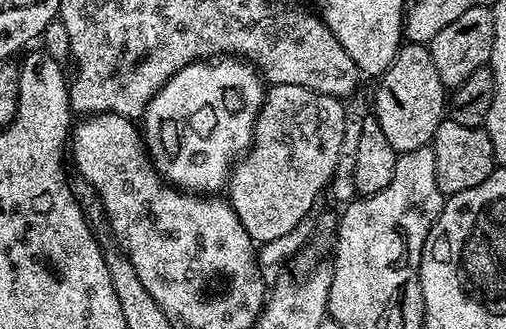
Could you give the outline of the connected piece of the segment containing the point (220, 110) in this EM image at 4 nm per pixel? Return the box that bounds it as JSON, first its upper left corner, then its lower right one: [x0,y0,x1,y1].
[144,55,266,194]

